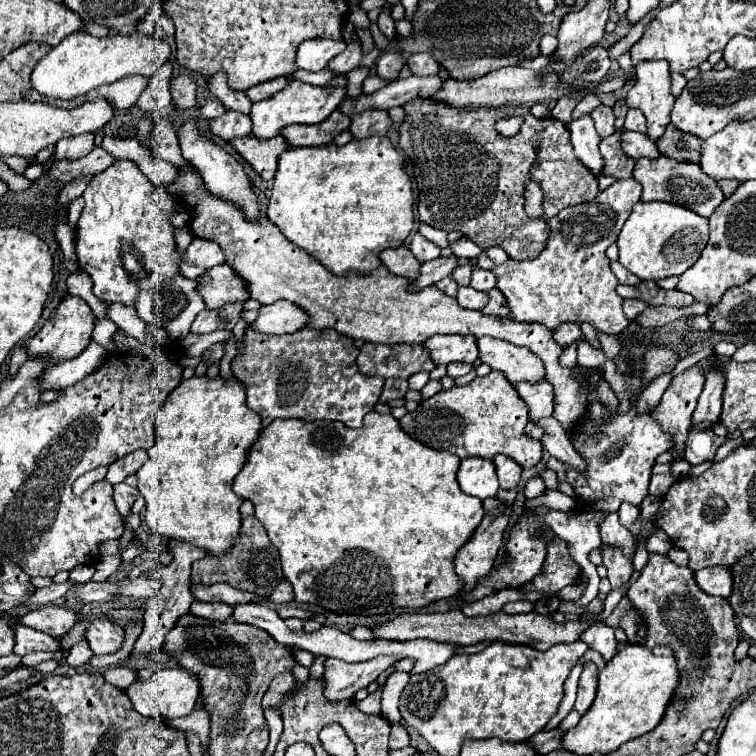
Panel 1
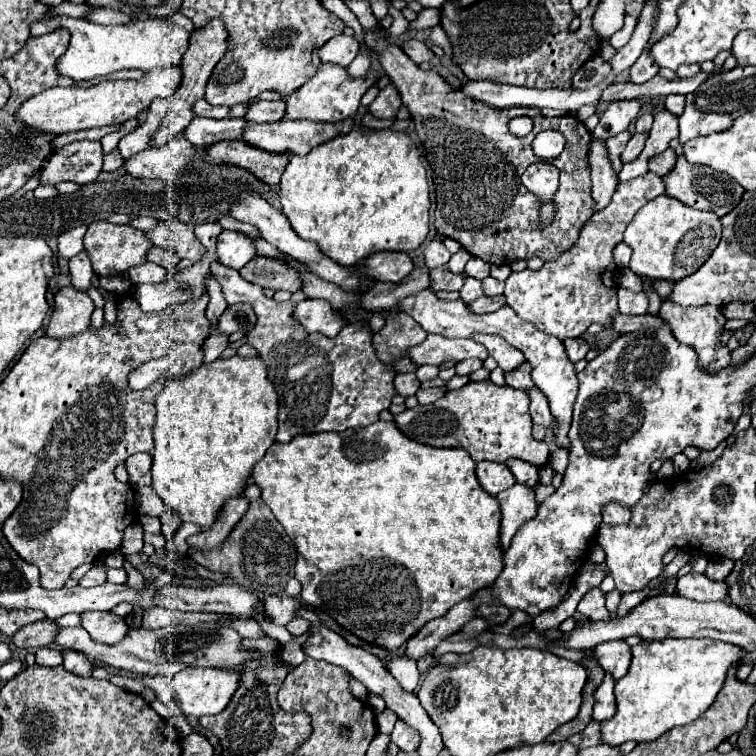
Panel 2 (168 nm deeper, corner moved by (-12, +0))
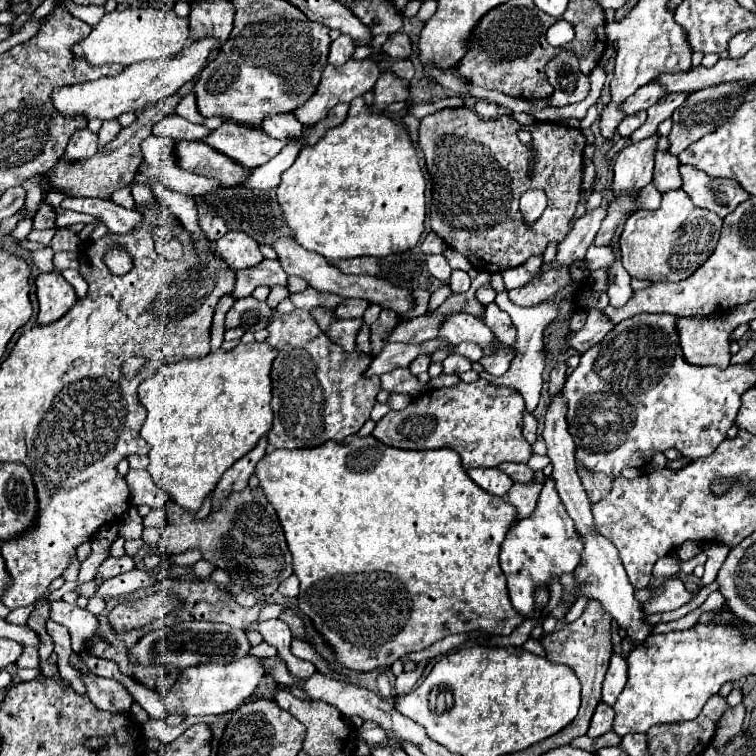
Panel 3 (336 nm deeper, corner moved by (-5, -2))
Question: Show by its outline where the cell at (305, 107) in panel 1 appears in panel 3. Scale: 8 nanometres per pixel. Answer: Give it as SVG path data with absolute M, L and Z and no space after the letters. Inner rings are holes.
M349 59L343 67L333 67L327 65L321 73L321 83L315 89L315 93L293 111L293 115L303 123L303 125L313 125L321 119L327 117L327 113L337 105L337 103L351 103L355 97L361 97L363 93L367 93L369 89L373 89L375 81L379 77L379 65L373 59L363 59L363 61L355 61Z

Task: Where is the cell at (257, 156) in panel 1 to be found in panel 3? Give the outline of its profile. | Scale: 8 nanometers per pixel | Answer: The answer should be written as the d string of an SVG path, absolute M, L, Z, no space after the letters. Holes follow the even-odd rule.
M179 141L177 155L181 155L181 167L197 175L217 179L223 187L243 185L253 171L245 169L243 165L237 165L233 159L221 155L205 141Z

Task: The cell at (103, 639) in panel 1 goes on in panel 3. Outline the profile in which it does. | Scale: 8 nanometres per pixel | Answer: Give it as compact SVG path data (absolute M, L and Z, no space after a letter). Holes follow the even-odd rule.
M63 599L51 603L51 619L69 629L71 647L75 653L83 653L99 631L97 617L91 611L65 603Z

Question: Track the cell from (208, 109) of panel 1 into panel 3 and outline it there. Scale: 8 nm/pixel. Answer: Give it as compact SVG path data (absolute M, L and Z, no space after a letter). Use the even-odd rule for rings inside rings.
M193 93L179 101L175 113L181 115L181 117L185 117L185 119L189 119L191 123L203 123L203 121L205 121L205 117L203 117L203 115L199 113L199 109L197 109L197 101L195 101L195 95L193 95Z

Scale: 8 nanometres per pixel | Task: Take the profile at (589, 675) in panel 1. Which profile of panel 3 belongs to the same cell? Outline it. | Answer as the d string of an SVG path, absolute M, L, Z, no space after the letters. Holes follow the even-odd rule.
M601 701L601 703L597 705L593 717L591 717L591 725L589 725L589 731L587 731L587 733L589 733L591 737L599 737L599 735L607 733L607 731L611 729L611 725L613 725L613 717L615 717L613 707L609 707L607 703Z

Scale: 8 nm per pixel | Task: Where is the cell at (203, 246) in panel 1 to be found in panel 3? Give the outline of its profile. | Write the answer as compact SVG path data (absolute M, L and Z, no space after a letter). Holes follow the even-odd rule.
M227 231L219 241L215 241L215 251L233 271L249 269L263 261L257 241L243 231Z

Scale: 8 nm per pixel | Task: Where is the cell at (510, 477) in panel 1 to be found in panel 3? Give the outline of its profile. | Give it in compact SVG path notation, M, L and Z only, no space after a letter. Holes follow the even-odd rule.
M501 463L499 469L519 483L529 483L533 479L533 471L527 467L527 463Z

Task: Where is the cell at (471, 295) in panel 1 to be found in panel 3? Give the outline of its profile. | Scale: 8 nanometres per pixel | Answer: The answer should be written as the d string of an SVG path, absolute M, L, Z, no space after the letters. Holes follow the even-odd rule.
M453 271L451 273L451 279L449 279L449 283L451 283L451 289L453 289L453 293L465 293L467 289L469 289L469 283L471 283L471 279L469 279L469 275L465 273L465 271Z

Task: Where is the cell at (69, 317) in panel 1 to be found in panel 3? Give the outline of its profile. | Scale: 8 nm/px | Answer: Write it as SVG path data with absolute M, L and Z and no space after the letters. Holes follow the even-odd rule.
M57 271L41 273L37 277L37 299L39 299L37 321L41 325L59 321L79 301L73 285L67 283L63 275Z

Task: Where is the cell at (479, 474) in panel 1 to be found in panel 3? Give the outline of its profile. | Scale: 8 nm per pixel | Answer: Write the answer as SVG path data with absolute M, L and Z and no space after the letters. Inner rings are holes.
M497 467L495 469L469 469L467 473L481 489L485 489L487 493L497 495L497 497L505 495L505 491L509 491L509 487L513 485L513 481Z

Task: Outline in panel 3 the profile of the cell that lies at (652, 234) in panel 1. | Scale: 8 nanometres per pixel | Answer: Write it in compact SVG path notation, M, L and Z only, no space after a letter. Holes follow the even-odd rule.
M681 189L663 193L661 207L655 211L637 209L625 221L619 237L625 271L635 279L649 281L681 281L693 275L713 253L721 231L721 217L699 209Z

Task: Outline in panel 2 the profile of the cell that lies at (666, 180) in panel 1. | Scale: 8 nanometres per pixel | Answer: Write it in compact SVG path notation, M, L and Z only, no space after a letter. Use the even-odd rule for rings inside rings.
M678 157L676 167L664 177L664 183L666 183L666 193L668 195L680 199L682 203L686 203L694 209L712 211L718 217L724 217L726 213L730 213L744 195L744 189L736 181L732 181L728 175L716 173L716 171L712 171L708 167L702 167L702 165L692 165L684 157Z

